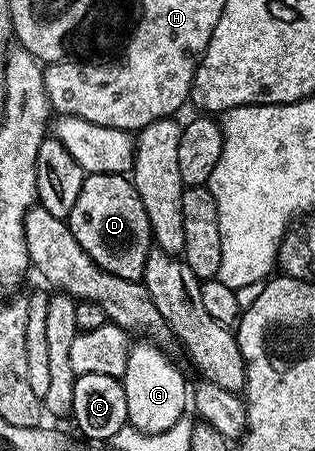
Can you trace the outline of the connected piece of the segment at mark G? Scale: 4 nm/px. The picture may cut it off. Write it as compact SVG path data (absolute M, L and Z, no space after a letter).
M138 339L131 344L130 354L126 357L126 373L121 377L124 391L127 393L127 422L141 433L159 433L168 431L188 409L188 385L186 377L161 353L159 346L150 339Z

